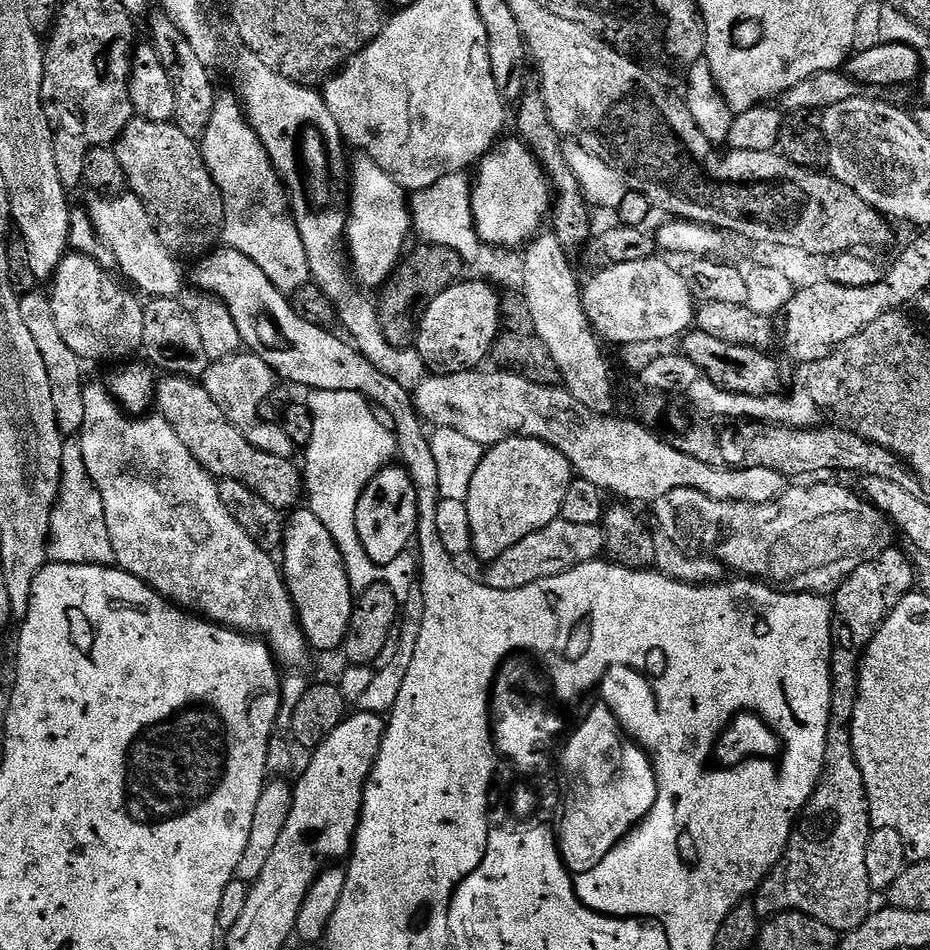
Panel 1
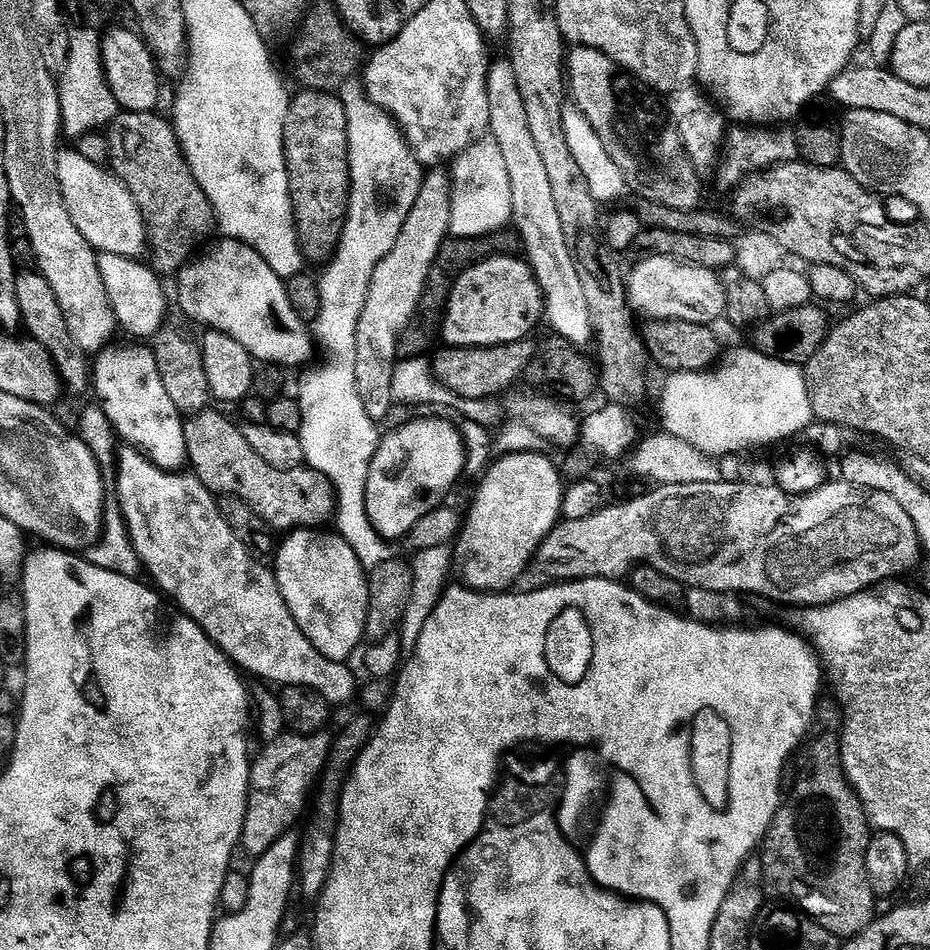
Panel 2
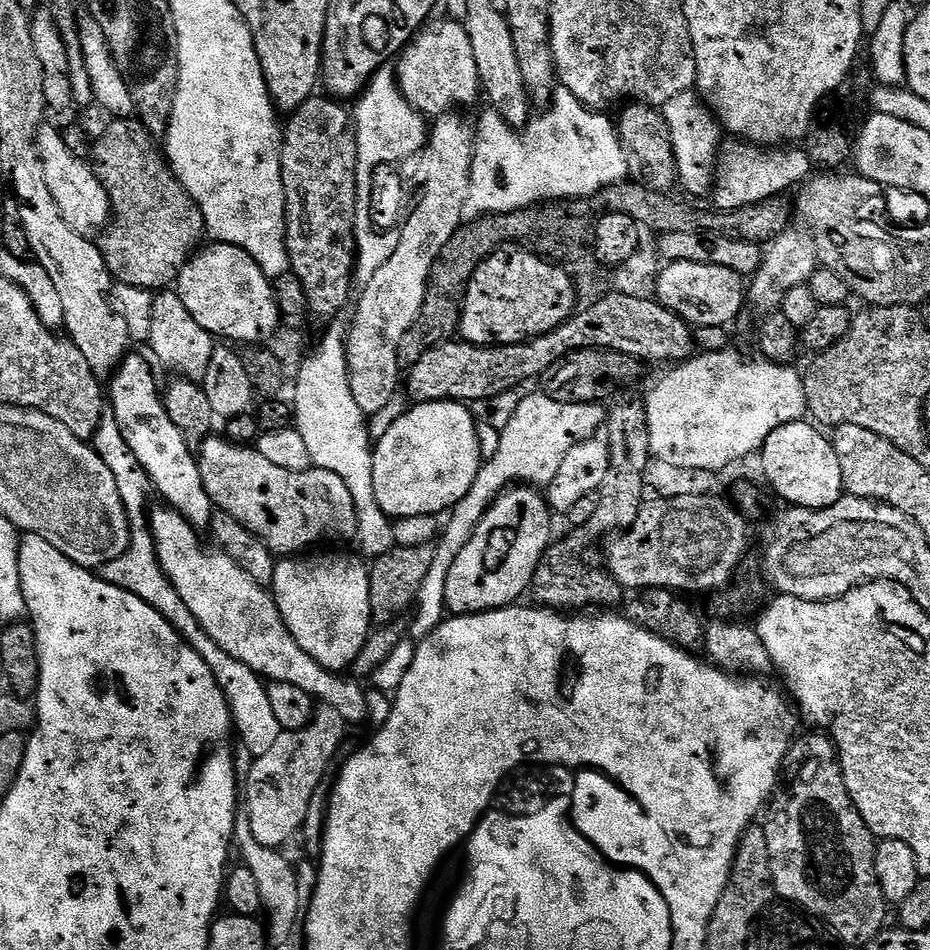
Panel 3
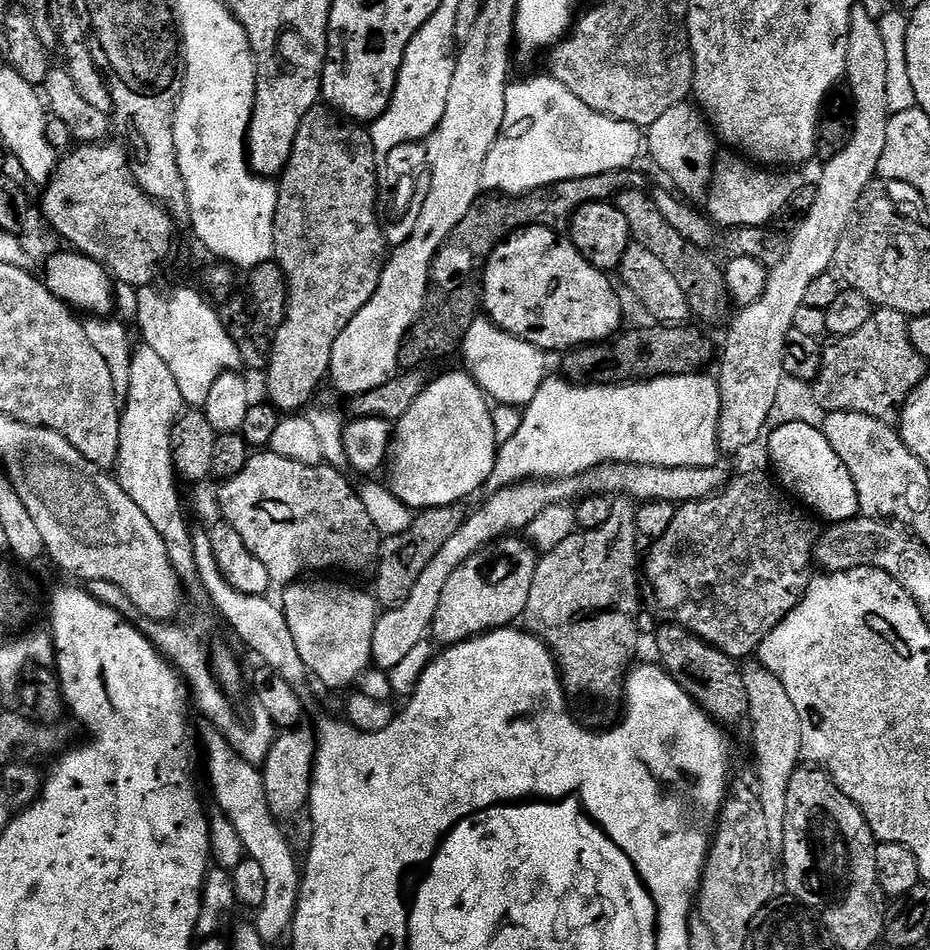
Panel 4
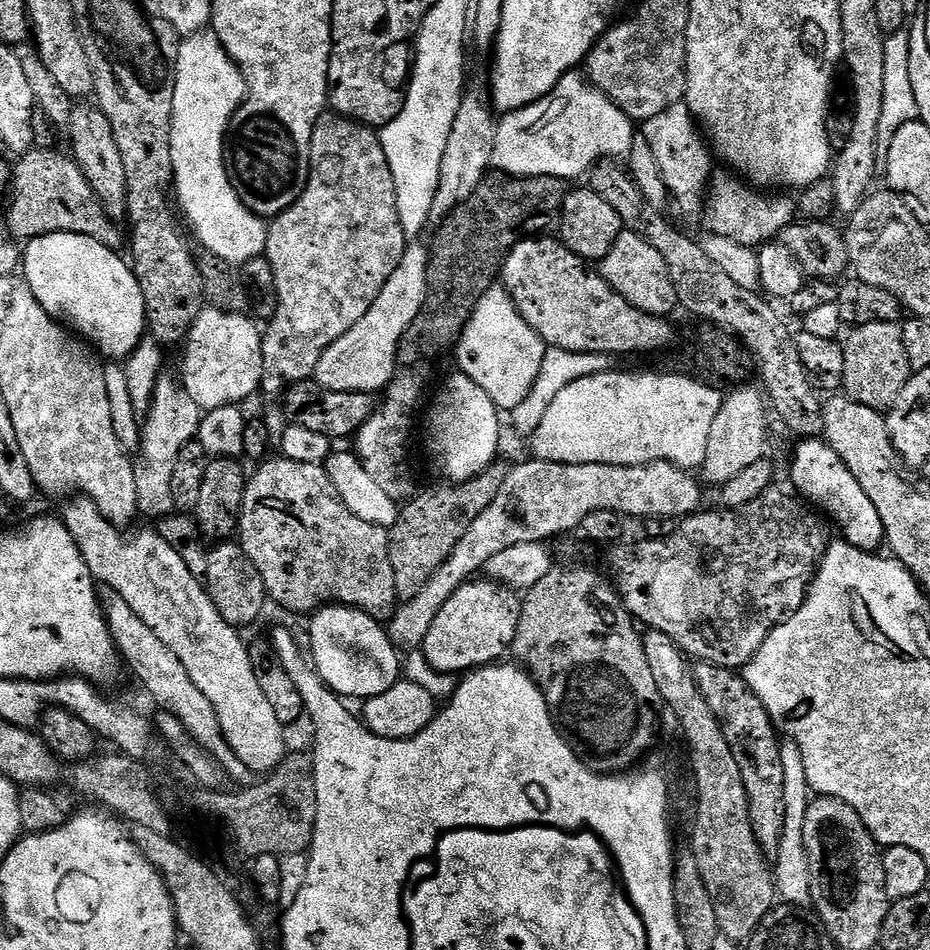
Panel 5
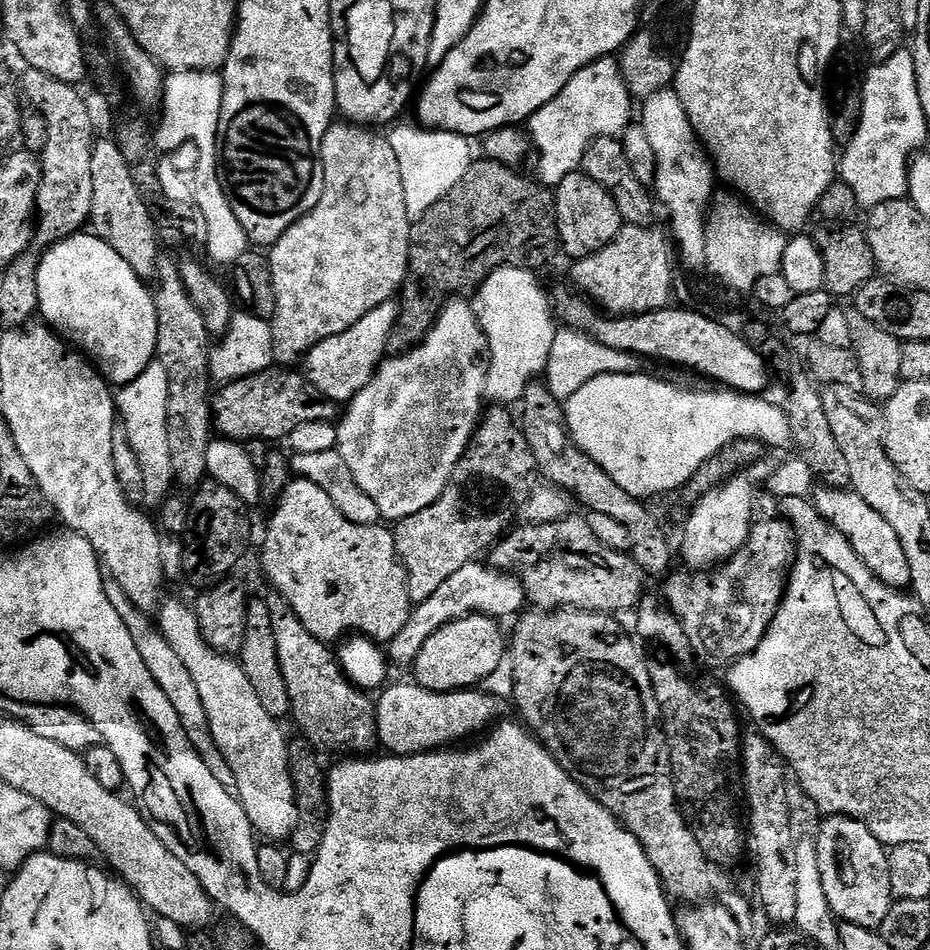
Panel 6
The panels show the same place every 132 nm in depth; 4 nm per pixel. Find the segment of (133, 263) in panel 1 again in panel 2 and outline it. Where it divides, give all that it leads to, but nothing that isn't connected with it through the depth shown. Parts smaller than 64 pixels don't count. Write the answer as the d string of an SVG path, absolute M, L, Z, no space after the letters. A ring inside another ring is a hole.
M78 150L61 151L60 159L56 161L56 177L66 210L70 210L70 218L74 218L74 226L78 226L82 238L86 238L97 253L140 258L143 252L145 255L148 244L148 230L144 226L140 205L123 179L115 171L108 170L94 162L86 162Z

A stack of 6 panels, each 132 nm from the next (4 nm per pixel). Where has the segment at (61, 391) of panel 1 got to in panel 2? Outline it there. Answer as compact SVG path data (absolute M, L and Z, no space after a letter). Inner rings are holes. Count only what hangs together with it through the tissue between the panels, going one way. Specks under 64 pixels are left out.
M24 270L16 278L16 297L23 331L28 331L33 341L39 344L52 358L56 373L59 374L63 387L74 395L80 396L89 391L92 384L92 369L89 357L70 338L70 326L66 326L66 318L62 314L62 306L58 306L58 298L50 287L50 282L38 270Z

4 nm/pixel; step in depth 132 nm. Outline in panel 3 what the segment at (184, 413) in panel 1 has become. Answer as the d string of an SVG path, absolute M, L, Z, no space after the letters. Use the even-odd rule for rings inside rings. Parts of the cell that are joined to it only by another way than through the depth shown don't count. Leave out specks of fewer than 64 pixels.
M212 434L198 449L200 473L206 486L206 494L210 494L213 505L219 511L228 512L246 530L250 530L277 557L291 558L303 553L303 548L316 544L319 540L351 540L357 539L358 514L355 512L354 497L350 489L338 474L318 467L310 467L305 472L282 470L282 466L274 466L268 459L252 446L232 444L223 435Z

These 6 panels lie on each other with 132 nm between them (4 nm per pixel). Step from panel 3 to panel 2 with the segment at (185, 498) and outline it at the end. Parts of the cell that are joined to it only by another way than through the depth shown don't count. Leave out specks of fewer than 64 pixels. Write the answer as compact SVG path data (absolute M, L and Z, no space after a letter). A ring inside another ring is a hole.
M124 342L128 344L109 343L107 348L95 353L92 369L92 384L98 399L98 407L106 414L106 418L112 423L113 433L124 439L125 445L131 446L137 452L144 453L152 463L165 471L180 470L188 464L188 447L184 437L185 417L181 415L174 401L169 397L162 375L158 370L158 362L155 361L153 349L144 342Z

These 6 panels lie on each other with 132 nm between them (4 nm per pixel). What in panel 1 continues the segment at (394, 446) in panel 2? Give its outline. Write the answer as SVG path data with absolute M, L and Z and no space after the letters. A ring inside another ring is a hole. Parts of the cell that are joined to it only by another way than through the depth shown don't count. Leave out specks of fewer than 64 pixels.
M389 466L381 470L368 483L357 508L358 538L365 547L366 554L377 562L398 558L409 551L416 534L418 522L418 490L403 466Z

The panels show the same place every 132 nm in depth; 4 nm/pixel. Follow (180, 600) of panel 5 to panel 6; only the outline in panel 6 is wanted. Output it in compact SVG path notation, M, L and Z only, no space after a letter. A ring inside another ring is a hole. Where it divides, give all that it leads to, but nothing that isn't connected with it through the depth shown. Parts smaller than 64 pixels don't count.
M165 599L158 609L159 616L160 632L166 642L174 646L174 654L182 658L194 686L198 686L198 694L208 711L207 731L212 732L211 743L226 758L234 774L234 792L246 810L246 818L250 818L253 829L261 837L268 836L264 838L272 842L287 841L298 822L298 806L288 765L288 740L281 725L266 714L266 706L262 706L262 698L254 694L254 686L250 686L250 678L246 678L239 659L215 652L202 638L196 609L191 603Z

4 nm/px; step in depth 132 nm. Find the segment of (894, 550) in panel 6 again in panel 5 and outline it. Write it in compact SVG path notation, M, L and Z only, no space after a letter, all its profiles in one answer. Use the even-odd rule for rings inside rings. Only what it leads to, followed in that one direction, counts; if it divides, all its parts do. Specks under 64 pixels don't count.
M804 438L792 456L791 487L795 488L813 509L819 510L829 521L840 527L839 535L863 552L876 552L885 543L882 518L874 510L874 502L858 486L858 478L846 470L846 462L823 438Z

